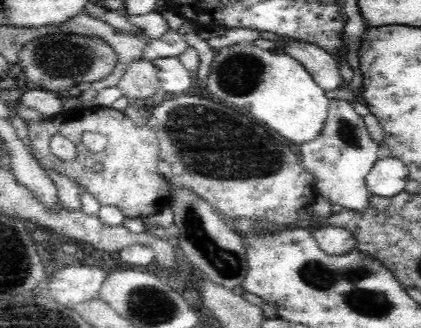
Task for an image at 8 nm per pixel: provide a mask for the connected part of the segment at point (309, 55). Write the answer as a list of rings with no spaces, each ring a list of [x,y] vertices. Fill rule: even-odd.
[[[286,39],[285,42],[284,52],[298,60],[324,91],[340,88],[343,80],[334,57],[317,45],[290,39]]]

